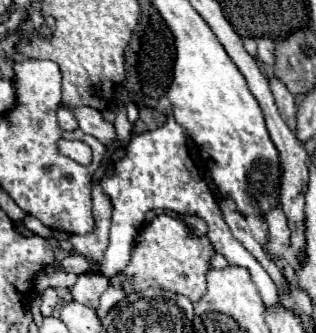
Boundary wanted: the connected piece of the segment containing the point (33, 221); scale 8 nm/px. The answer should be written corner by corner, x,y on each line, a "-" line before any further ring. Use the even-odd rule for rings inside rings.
24,216
24,226
28,228
28,230
32,230
34,234
38,234
38,236
42,236
42,238
48,238
48,236
52,236
52,230
50,228
46,228
38,218
34,218
34,216

